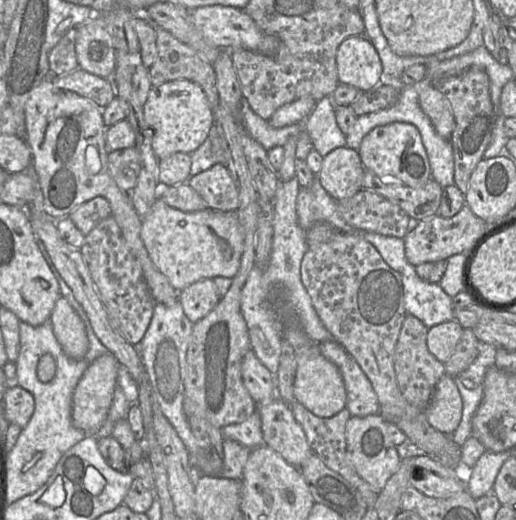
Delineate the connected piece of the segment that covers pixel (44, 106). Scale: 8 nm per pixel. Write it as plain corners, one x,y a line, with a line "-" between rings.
50,78
42,80
30,93
25,105
25,141
31,149
32,167
38,177
44,197
44,210
54,221
67,217
74,209
85,202
95,198
105,198
111,208
111,215
115,218
124,238
131,248
132,254
141,264
143,276
149,292
155,303
162,303
166,306
173,306
178,301
178,293
153,265
148,252
140,237
142,218
133,208
130,200
130,192
126,192
129,198
125,198
124,191
121,191
109,173
108,154
105,134
109,127
106,127
102,111
94,101
83,97
71,90
56,87

